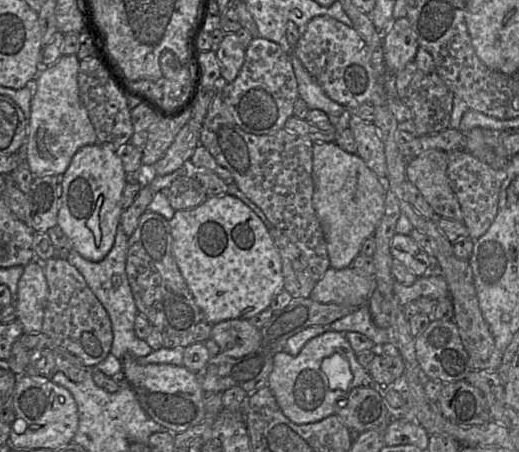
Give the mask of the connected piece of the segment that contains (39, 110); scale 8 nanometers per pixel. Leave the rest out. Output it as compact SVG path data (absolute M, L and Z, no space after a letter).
M62 55L51 66L41 67L35 79L36 90L31 100L26 138L26 165L34 177L62 176L81 147L98 143L79 96L79 63L76 55Z

